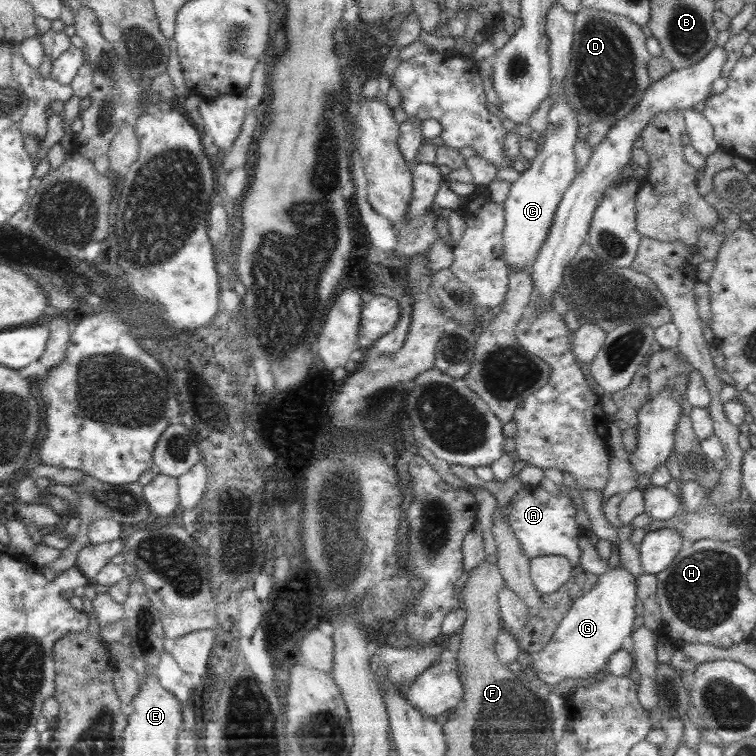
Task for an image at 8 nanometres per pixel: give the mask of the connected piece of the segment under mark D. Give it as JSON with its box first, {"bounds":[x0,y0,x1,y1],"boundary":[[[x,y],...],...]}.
{"bounds":[564,6,653,125],"boundary":[[[586,6],[574,15],[574,24],[572,60],[564,78],[566,101],[591,120],[612,125],[635,107],[653,82],[647,69],[653,56],[646,47],[646,35],[624,16]]]}

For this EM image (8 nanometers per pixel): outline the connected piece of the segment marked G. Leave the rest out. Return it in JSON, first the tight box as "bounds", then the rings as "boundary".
{"bounds":[529,564,638,685],"boundary":[[[622,564],[615,568],[608,567],[608,571],[598,575],[596,585],[572,603],[544,650],[529,654],[533,668],[537,672],[536,678],[550,685],[562,683],[565,678],[572,678],[579,683],[590,682],[596,674],[606,669],[610,656],[627,645],[635,628],[638,599],[637,578],[632,573],[628,573],[628,569]]]}

